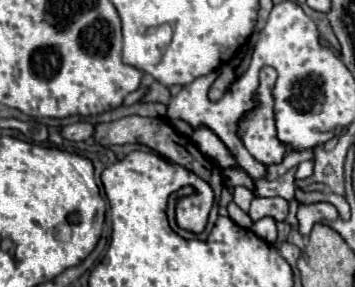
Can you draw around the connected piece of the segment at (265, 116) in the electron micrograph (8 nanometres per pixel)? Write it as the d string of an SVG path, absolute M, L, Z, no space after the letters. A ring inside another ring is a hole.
M264 66L260 70L260 84L254 94L256 106L246 112L238 122L238 138L246 150L262 164L278 164L286 156L288 148L276 138L274 114L272 114L272 86L276 82L276 70Z

